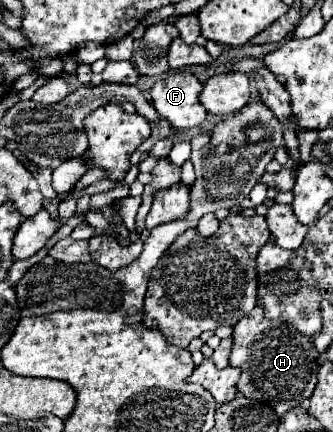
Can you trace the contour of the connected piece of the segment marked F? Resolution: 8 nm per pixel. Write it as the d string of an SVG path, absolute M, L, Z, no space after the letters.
M170 72L150 88L154 108L176 128L188 130L206 120L206 110L198 102L200 80L188 72Z

